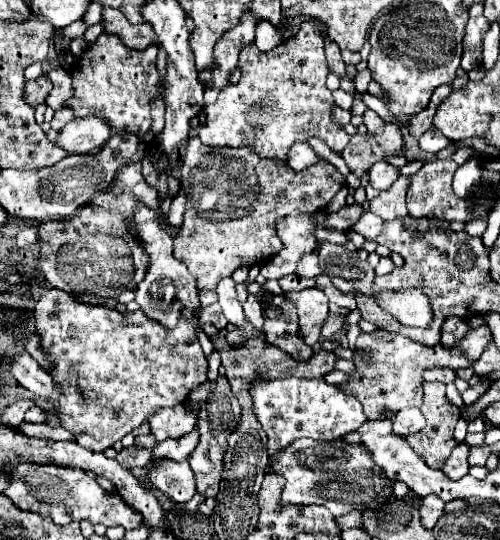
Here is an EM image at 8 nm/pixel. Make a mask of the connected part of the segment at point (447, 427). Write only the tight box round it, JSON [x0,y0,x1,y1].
[406,382,461,470]

